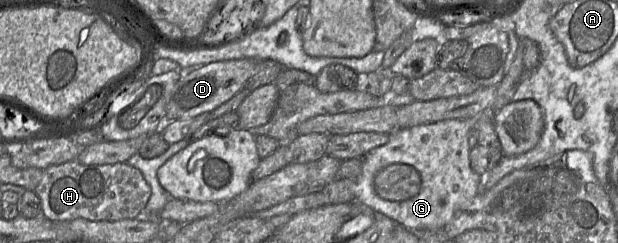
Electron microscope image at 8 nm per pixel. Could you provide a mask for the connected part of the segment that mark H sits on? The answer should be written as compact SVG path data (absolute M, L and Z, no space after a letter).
M77 160L47 167L34 192L40 198L42 215L51 221L134 219L143 212L151 196L142 173L127 162L84 165Z

